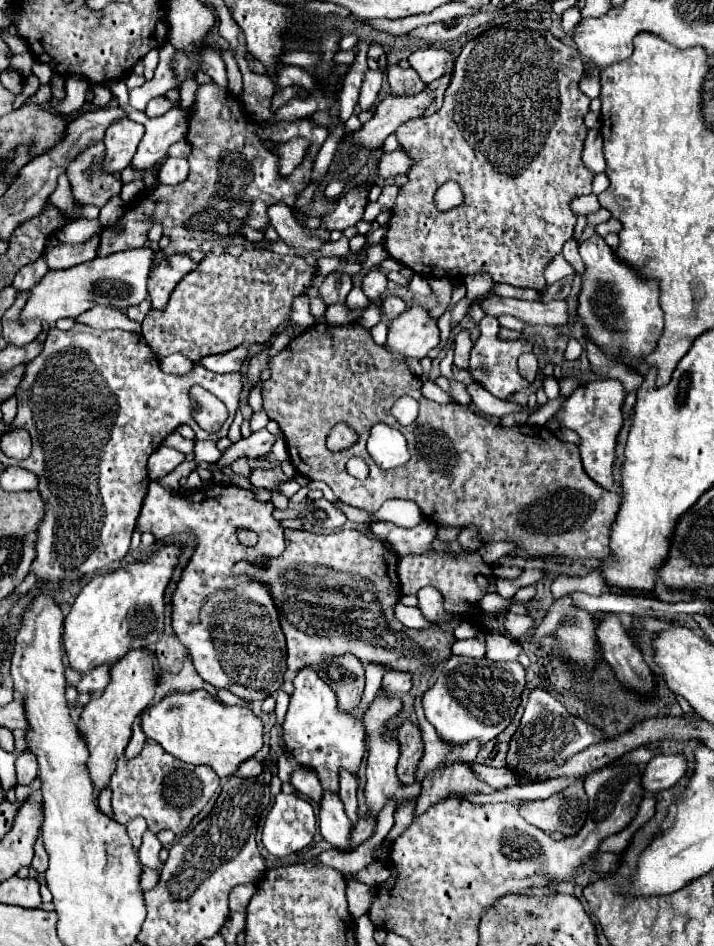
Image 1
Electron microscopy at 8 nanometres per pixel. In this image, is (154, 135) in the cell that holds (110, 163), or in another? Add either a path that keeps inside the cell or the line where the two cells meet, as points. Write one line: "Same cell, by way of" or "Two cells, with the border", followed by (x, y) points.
Two cells, with the border (128, 119), (144, 124), (145, 127), (143, 139), (141, 140), (141, 142), (139, 142), (137, 153), (135, 154), (135, 157), (133, 158), (131, 165)

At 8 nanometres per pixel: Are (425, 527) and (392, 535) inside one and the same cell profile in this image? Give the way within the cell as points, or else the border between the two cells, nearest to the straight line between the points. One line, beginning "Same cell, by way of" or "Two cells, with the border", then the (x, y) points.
Same cell, by way of (417, 541)

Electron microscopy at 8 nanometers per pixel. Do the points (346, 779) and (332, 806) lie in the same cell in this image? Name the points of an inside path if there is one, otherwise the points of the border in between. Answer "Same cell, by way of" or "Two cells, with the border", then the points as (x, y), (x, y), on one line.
Two cells, with the border (338, 791), (339, 796), (341, 796), (341, 800), (345, 805), (345, 812), (347, 813), (349, 820), (351, 820), (352, 825)

